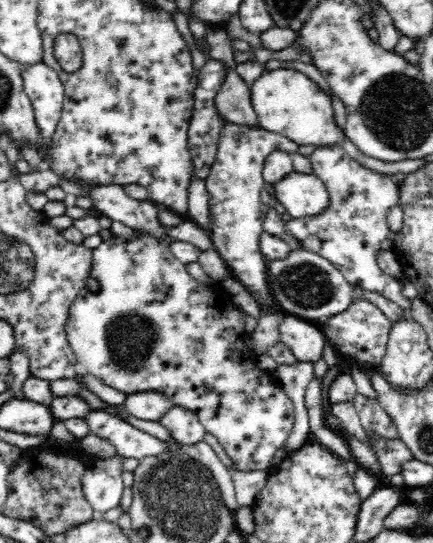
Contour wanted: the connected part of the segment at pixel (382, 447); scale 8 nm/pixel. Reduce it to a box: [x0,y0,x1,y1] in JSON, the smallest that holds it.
[370,437,415,476]

